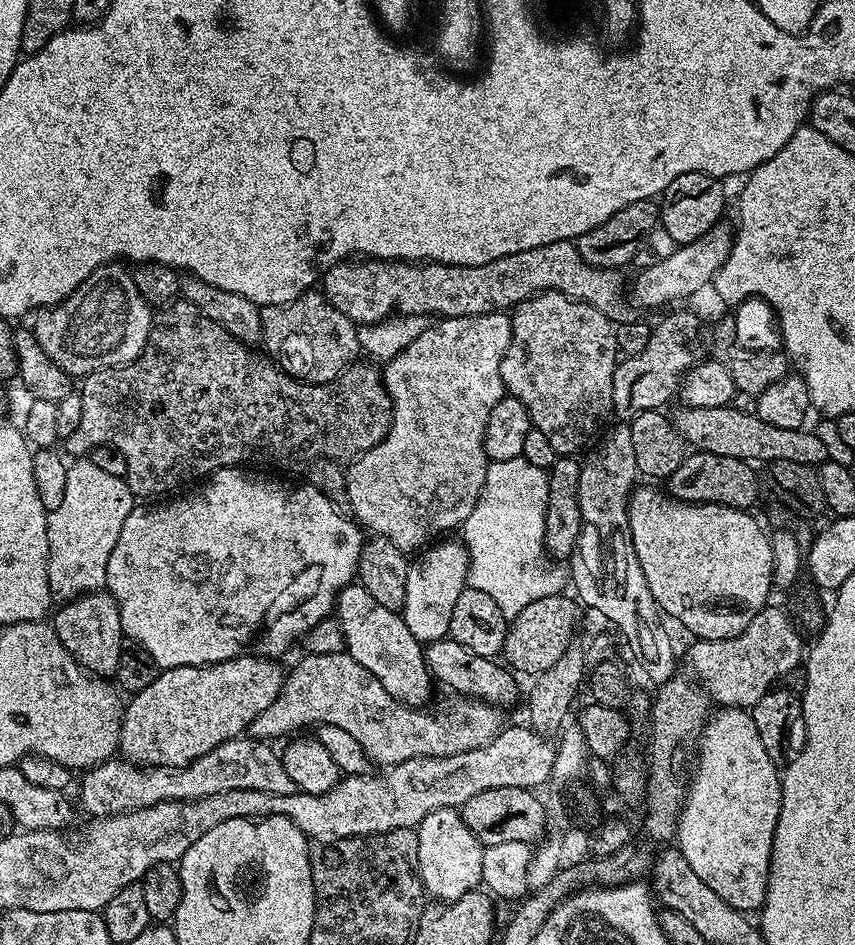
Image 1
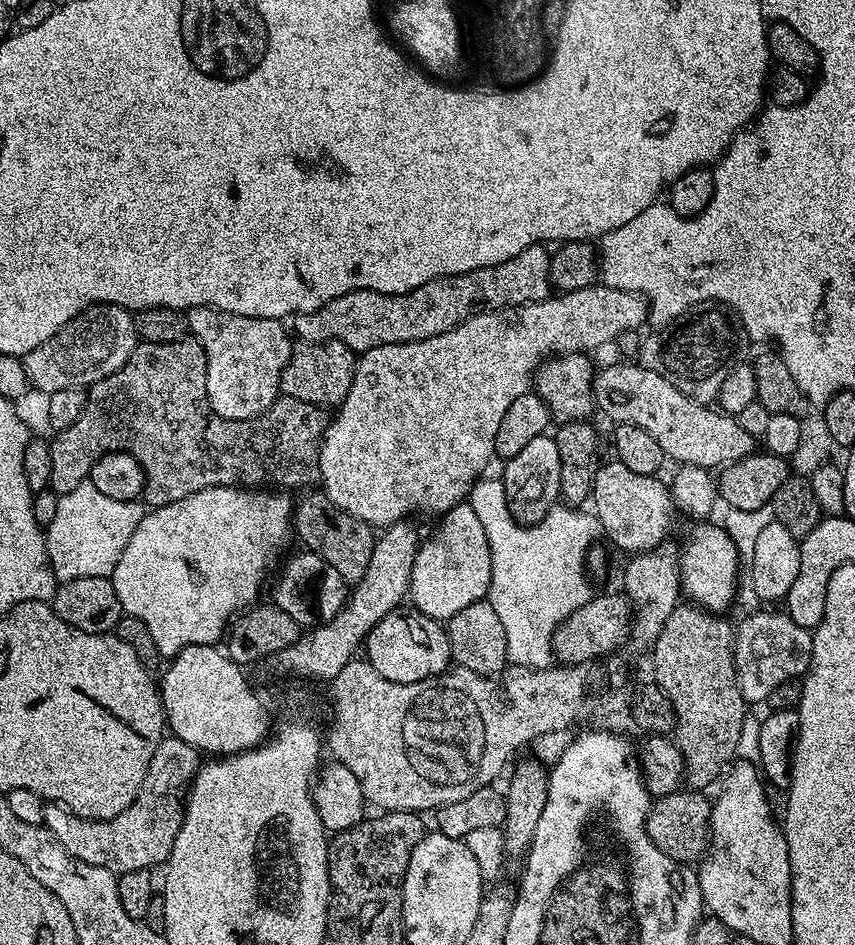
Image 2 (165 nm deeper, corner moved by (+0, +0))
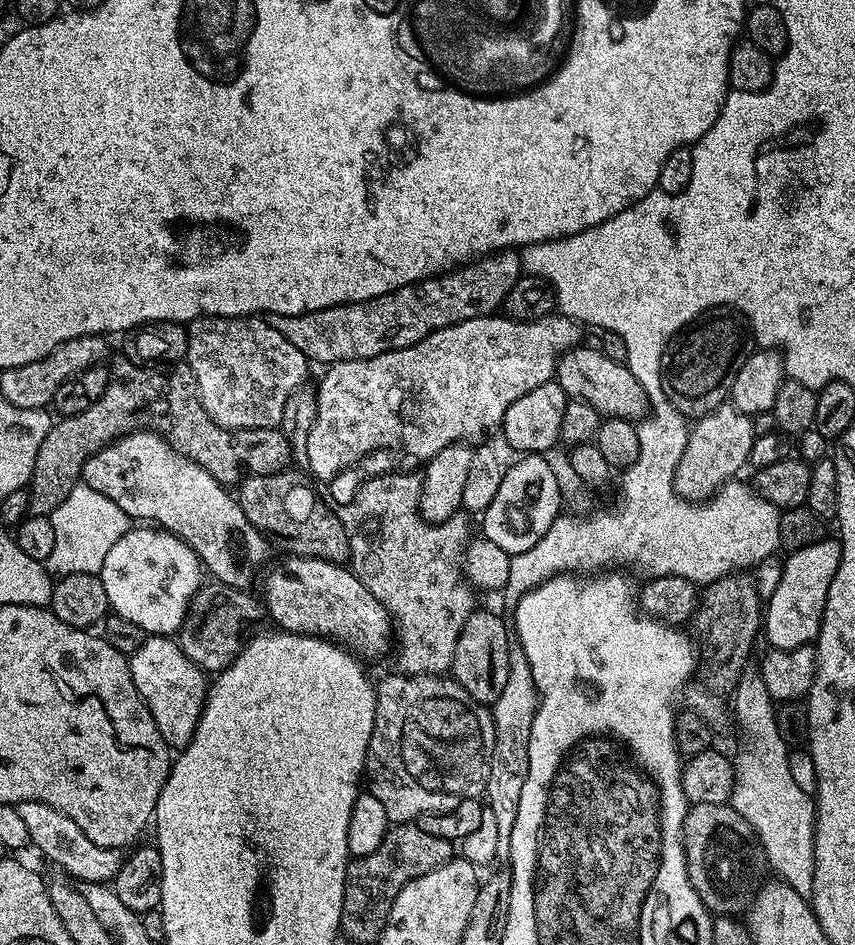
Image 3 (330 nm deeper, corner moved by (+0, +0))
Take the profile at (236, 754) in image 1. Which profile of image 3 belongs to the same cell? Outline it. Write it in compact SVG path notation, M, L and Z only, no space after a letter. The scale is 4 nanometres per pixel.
M22 802L15 805L18 818L22 818L26 831L30 833L30 844L37 848L48 860L53 860L60 868L65 868L72 876L84 880L85 885L104 884L115 877L116 871L122 863L122 856L117 849L94 846L82 834L82 830L69 816L63 816L58 810L46 806L42 802Z

